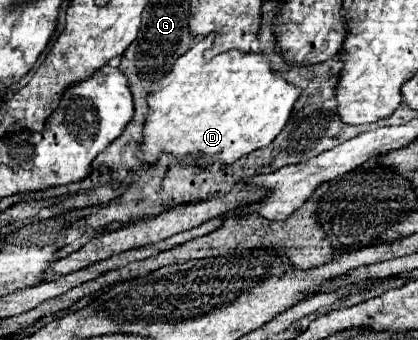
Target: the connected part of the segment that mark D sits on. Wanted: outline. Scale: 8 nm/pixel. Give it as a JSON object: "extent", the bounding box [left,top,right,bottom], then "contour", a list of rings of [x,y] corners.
{"extent":[138,40,302,164],"contour":[[[200,40],[184,56],[180,56],[170,74],[152,86],[148,94],[148,116],[144,126],[144,142],[138,156],[146,162],[156,162],[160,152],[172,152],[178,162],[184,164],[210,164],[214,160],[222,164],[232,164],[238,158],[268,146],[284,128],[290,118],[290,112],[296,100],[302,94],[302,88],[284,80],[278,72],[272,70],[268,54],[264,52],[240,52],[228,50],[212,60],[204,58],[204,52],[210,48],[210,40]]]}

